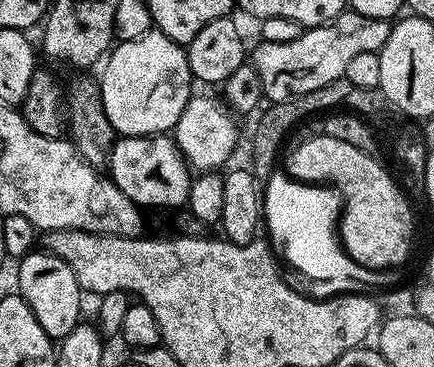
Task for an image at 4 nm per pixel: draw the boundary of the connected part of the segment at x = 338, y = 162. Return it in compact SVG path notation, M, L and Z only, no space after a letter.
M316 135L305 138L288 155L285 173L300 182L318 183L322 177L339 181L339 185L347 189L343 228L351 253L355 253L359 261L367 261L367 265L391 265L391 261L410 258L411 232L415 229L411 222L412 202L394 176L382 164L379 166L375 159L370 153L357 151L353 143L341 143L341 139Z

